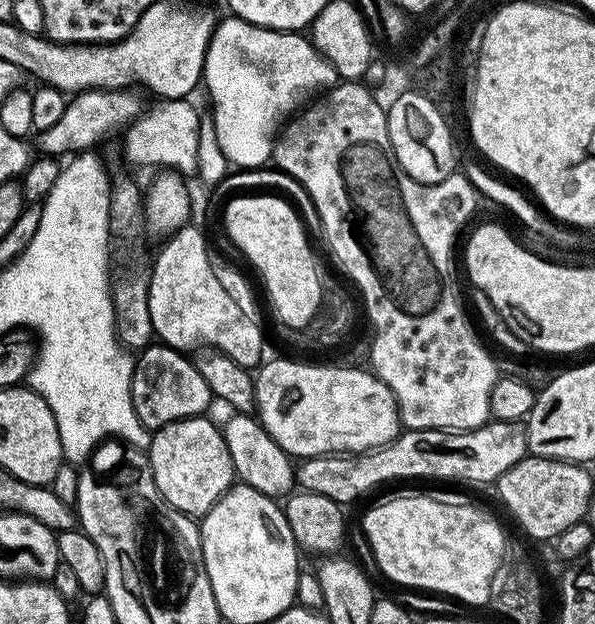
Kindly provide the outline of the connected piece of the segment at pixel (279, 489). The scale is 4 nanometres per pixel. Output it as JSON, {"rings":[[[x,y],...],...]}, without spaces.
{"rings":[[[238,412],[230,417],[230,420],[223,424],[223,435],[227,442],[227,450],[231,450],[236,479],[259,490],[259,494],[264,496],[281,498],[292,493],[295,488],[295,464],[289,453],[282,450],[279,442],[271,438],[271,434],[265,432],[256,415]]]}

